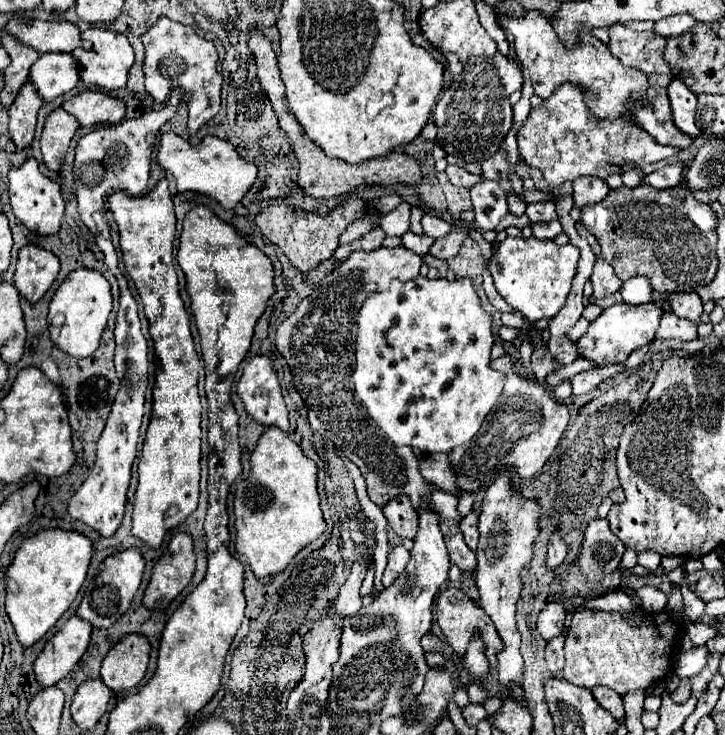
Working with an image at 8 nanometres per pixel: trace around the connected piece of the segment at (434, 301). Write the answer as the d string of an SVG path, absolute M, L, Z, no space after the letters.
M414 277L406 283L392 281L386 291L368 295L358 313L356 371L352 377L358 397L380 431L396 445L418 447L424 453L448 453L452 447L470 441L498 403L506 383L504 373L490 369L490 349L494 345L490 327L492 319L482 309L468 279L432 281Z

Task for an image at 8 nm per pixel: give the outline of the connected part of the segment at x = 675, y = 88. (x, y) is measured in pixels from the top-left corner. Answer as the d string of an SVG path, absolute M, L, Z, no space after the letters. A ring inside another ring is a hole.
M672 79L668 85L668 97L674 113L674 123L680 131L688 133L690 137L698 137L700 129L694 123L696 113L696 95L684 85L684 81Z

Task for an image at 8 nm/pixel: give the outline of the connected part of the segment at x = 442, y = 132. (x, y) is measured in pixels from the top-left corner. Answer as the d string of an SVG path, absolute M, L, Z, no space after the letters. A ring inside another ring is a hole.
M498 53L492 57L468 57L458 83L450 85L436 103L436 143L446 155L454 155L466 163L482 163L486 157L492 157L512 127L508 97L516 89L522 89L522 73L514 61L508 61Z

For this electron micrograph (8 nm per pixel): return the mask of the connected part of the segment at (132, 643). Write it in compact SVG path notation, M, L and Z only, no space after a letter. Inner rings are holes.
M140 633L124 635L102 661L102 681L116 693L134 689L148 667L150 641Z

